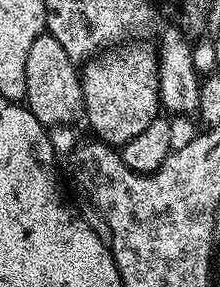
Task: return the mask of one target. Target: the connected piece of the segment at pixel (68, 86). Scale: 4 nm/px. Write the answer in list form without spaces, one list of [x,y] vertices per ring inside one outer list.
[[[47,32],[38,36],[35,44],[31,44],[31,52],[27,52],[27,76],[25,77],[23,102],[35,116],[35,120],[39,120],[46,128],[76,123],[76,118],[80,119],[84,115],[85,101],[78,67],[71,60],[71,56],[67,56],[67,52],[63,52],[59,40],[55,40],[55,36],[51,36]]]

